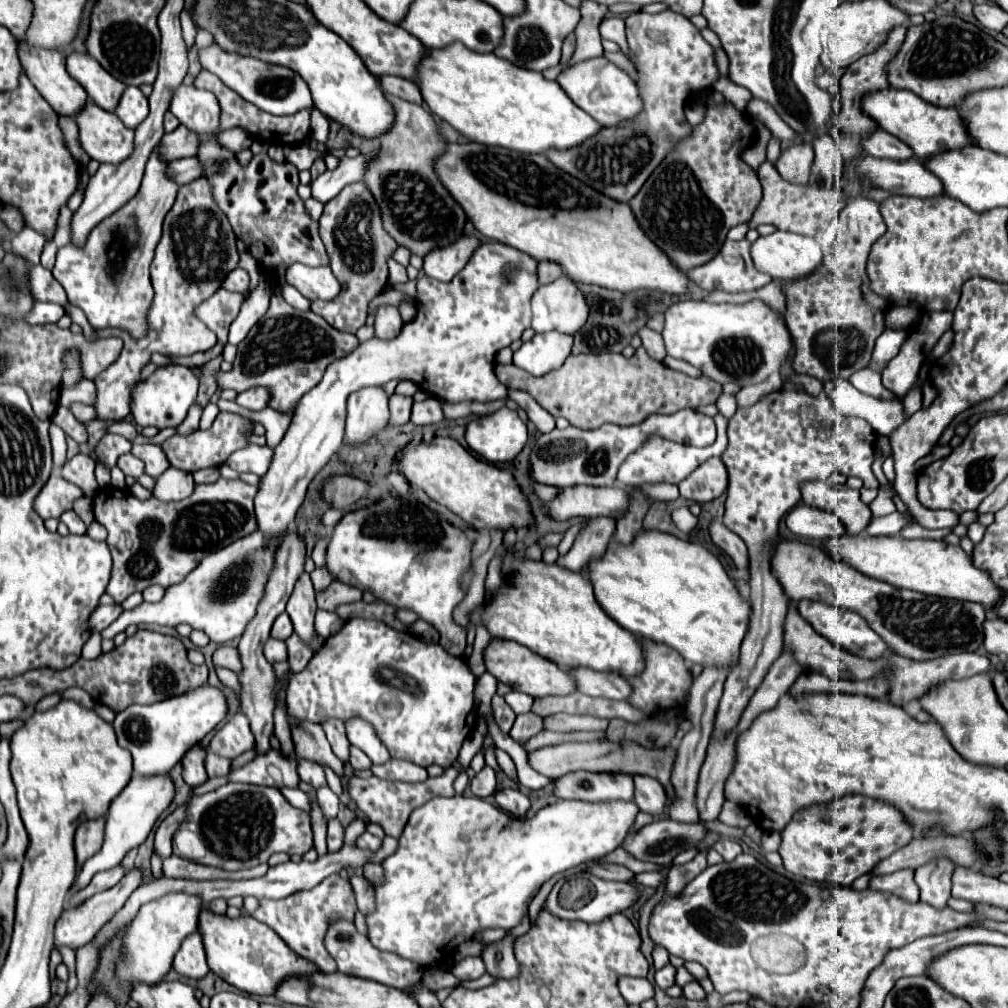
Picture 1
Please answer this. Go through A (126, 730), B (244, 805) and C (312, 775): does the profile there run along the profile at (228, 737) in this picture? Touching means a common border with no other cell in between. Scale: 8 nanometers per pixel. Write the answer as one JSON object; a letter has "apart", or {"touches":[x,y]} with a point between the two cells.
{"A":{"touches":[220,725]},"B":"apart","C":"apart"}

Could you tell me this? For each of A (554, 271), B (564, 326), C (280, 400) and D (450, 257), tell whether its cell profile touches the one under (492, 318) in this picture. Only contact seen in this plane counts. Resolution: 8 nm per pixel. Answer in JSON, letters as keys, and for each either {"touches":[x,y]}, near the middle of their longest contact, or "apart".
{"A":{"touches":[537,274]},"B":{"touches":[531,307]},"C":{"touches":[323,374]},"D":{"touches":[457,273]}}

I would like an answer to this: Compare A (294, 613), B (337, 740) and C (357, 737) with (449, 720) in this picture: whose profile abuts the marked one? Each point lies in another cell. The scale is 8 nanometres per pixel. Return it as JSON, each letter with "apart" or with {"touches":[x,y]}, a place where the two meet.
{"A":{"touches":[320,646]},"B":{"touches":[335,718]},"C":{"touches":[373,730]}}

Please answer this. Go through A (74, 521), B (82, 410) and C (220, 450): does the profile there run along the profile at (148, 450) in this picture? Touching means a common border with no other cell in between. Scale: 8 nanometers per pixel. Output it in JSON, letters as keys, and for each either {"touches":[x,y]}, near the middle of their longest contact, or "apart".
{"A":"apart","B":"apart","C":{"touches":[166,455]}}

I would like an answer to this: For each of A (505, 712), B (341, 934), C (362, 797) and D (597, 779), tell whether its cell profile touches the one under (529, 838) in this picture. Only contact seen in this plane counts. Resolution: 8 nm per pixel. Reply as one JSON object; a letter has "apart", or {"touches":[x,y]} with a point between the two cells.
{"A":"apart","B":{"touches":[396,953]},"C":{"touches":[421,805]},"D":{"touches":[593,801]}}

